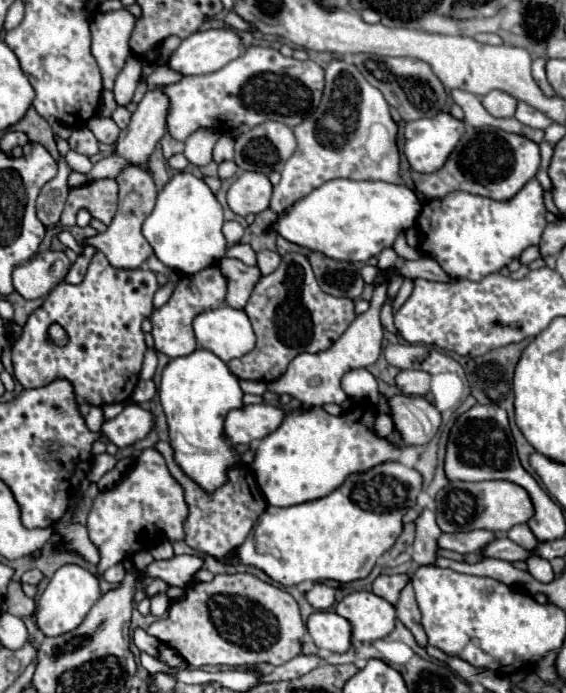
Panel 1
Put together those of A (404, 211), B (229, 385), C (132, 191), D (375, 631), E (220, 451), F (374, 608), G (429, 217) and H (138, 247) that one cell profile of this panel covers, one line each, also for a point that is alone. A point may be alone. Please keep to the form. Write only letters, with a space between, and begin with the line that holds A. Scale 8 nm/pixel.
A
B E
C H
D F
G

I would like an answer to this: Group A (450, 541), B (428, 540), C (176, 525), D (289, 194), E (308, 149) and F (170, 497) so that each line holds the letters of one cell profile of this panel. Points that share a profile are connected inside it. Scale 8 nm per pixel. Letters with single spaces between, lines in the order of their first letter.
A
B
C F
D E

